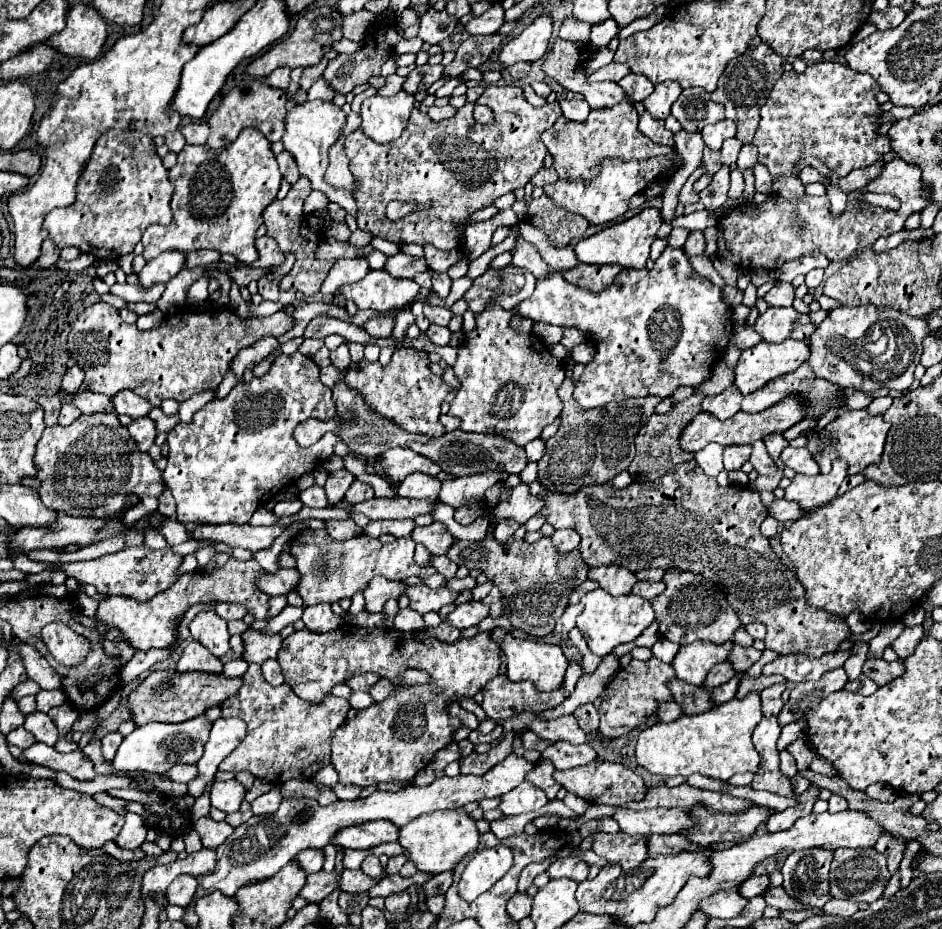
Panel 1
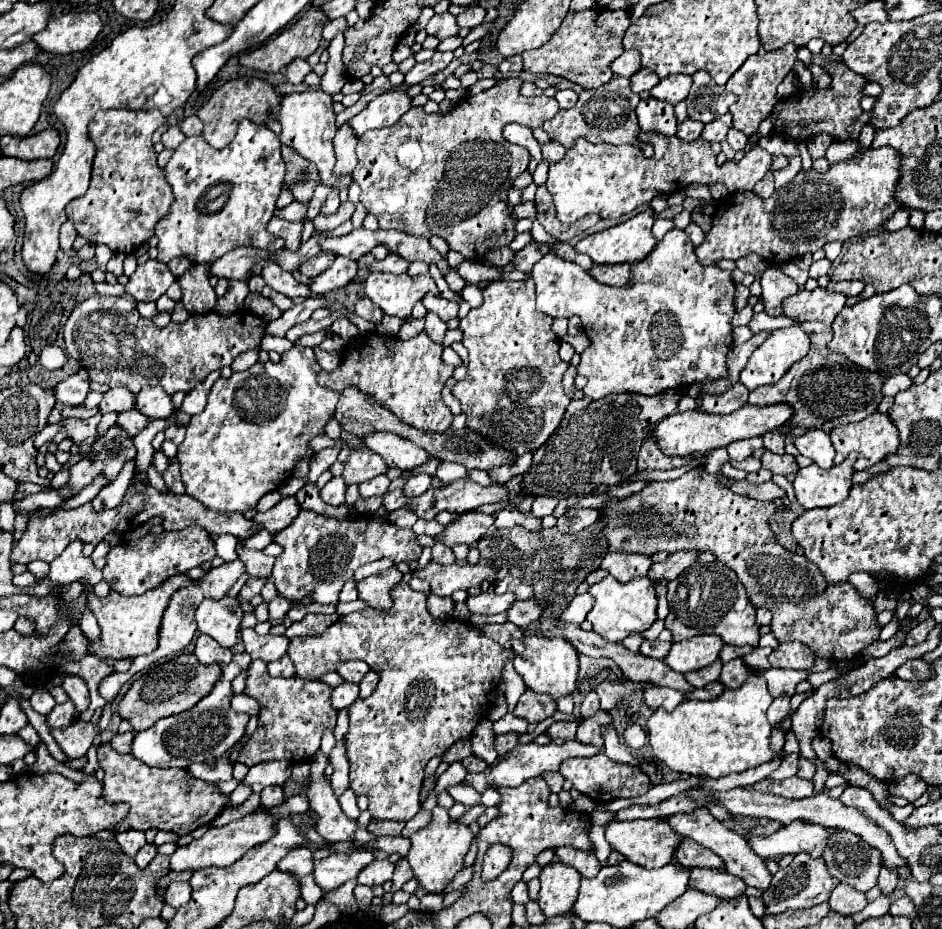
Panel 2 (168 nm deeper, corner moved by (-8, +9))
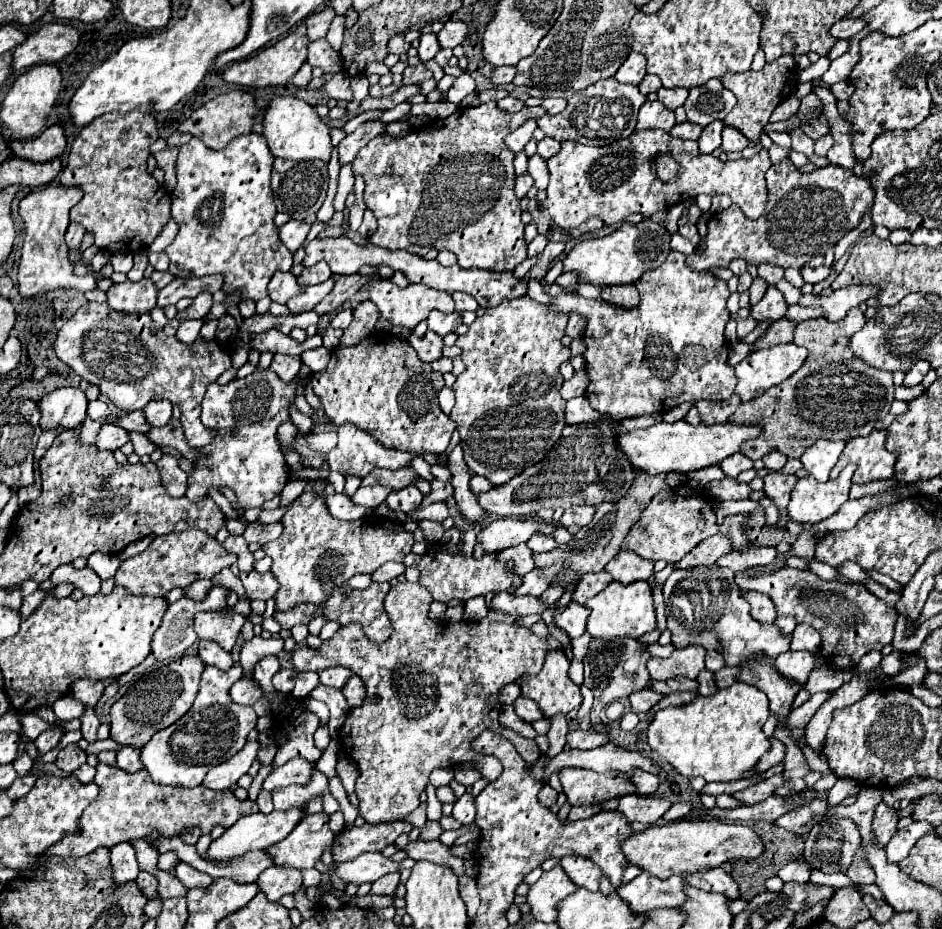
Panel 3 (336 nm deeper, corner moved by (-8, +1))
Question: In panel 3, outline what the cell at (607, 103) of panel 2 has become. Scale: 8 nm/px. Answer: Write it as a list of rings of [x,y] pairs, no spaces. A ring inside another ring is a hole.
[[[614,77],[596,81],[594,85],[574,93],[568,105],[558,115],[542,115],[538,127],[556,141],[576,141],[584,145],[610,145],[616,139],[624,139],[634,133],[636,113],[646,101],[646,95],[638,91],[636,85],[622,85]]]

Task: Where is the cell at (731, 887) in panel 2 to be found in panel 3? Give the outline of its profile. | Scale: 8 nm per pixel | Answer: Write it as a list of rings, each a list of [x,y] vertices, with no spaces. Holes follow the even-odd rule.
[[[642,871],[628,885],[620,885],[616,889],[616,895],[624,903],[628,903],[628,907],[634,913],[642,913],[658,907],[680,907],[684,903],[682,887],[684,887],[684,881],[680,875],[672,875],[660,881],[650,873]]]

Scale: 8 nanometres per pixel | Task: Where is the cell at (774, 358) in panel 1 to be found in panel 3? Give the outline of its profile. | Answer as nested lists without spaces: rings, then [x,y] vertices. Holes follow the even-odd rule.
[[[794,343],[754,351],[736,365],[738,385],[734,393],[740,397],[740,401],[760,397],[766,389],[782,383],[792,373],[796,373],[804,361],[806,349]]]

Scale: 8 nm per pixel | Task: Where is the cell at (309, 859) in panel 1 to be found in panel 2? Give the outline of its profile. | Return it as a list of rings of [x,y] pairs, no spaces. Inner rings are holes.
[[[300,847],[294,849],[292,853],[288,853],[288,857],[284,857],[284,861],[280,861],[278,869],[296,873],[296,877],[304,877],[310,875],[314,871],[314,849],[310,847]]]

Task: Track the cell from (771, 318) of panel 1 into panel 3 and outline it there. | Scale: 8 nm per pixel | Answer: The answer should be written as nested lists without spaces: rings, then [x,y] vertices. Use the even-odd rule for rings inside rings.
[[[856,285],[856,287],[844,287],[840,291],[834,291],[828,297],[822,295],[804,295],[800,299],[800,305],[804,307],[822,307],[826,311],[826,319],[830,321],[840,321],[840,317],[844,317],[844,313],[848,313],[848,309],[858,307],[862,303],[866,303],[870,297],[878,297],[880,295],[880,287],[876,285]]]

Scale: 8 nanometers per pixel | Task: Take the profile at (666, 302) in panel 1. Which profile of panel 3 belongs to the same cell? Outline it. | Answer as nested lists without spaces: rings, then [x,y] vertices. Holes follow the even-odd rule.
[[[670,251],[670,257],[658,269],[644,273],[644,277],[636,283],[642,297],[636,309],[612,309],[610,305],[604,305],[604,301],[592,301],[580,295],[564,293],[564,289],[556,283],[544,287],[544,291],[554,297],[554,303],[548,309],[580,313],[588,319],[584,333],[584,359],[590,385],[586,389],[586,397],[592,409],[610,415],[614,421],[640,415],[658,415],[658,411],[664,413],[684,401],[722,401],[734,393],[736,375],[734,367],[728,365],[728,341],[724,337],[724,327],[730,321],[730,313],[726,309],[730,291],[718,277],[692,271],[684,259],[686,255]]]

